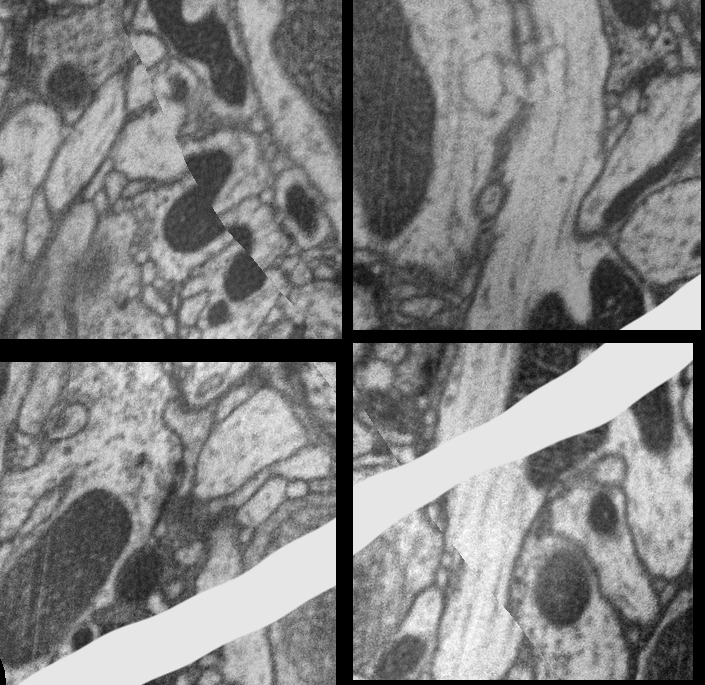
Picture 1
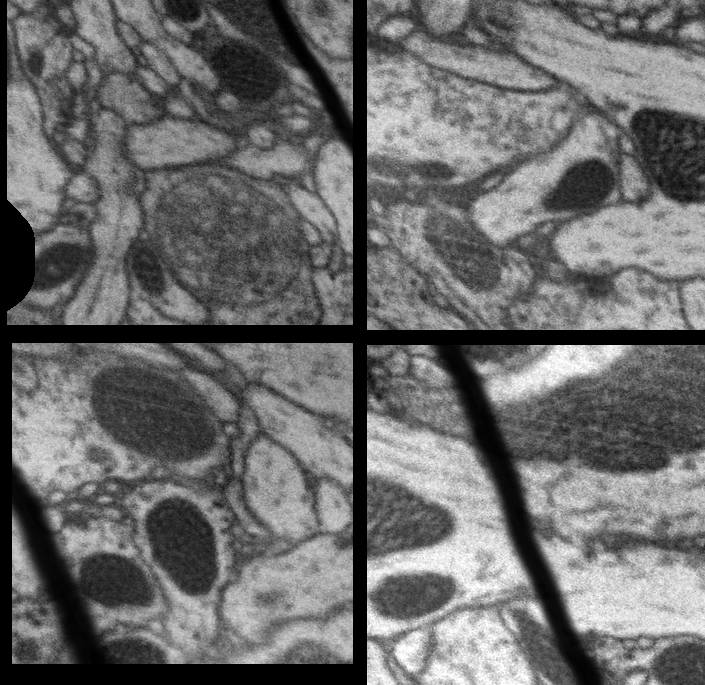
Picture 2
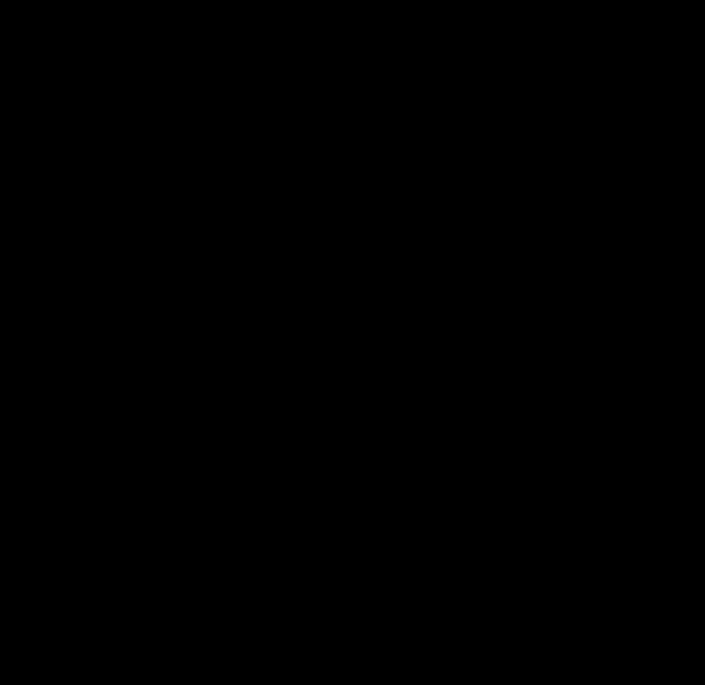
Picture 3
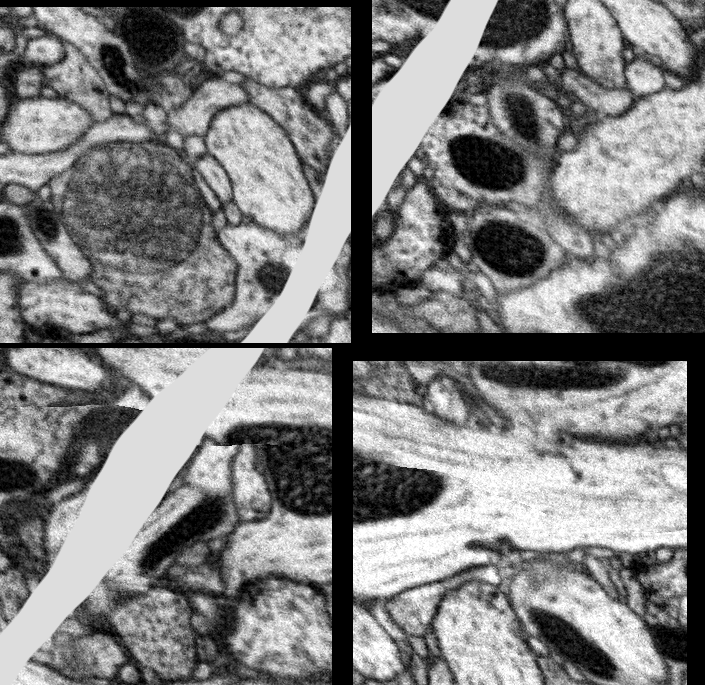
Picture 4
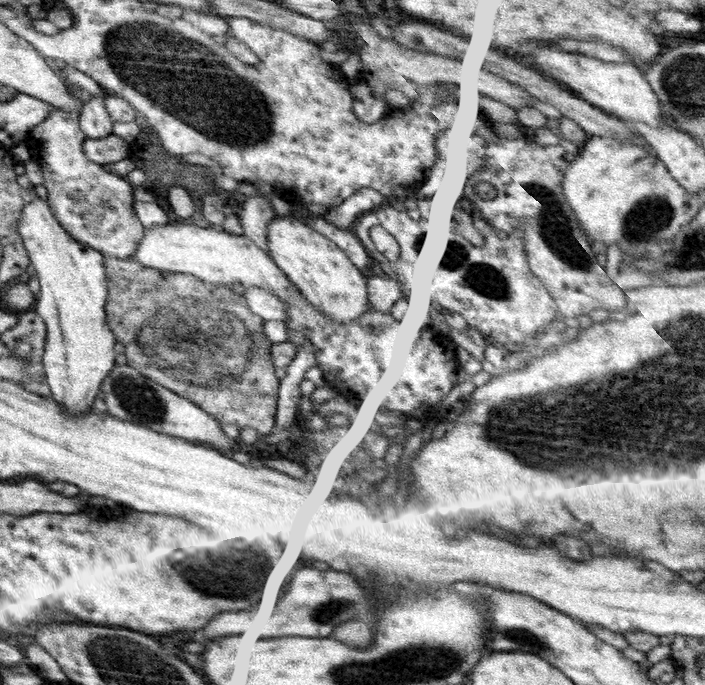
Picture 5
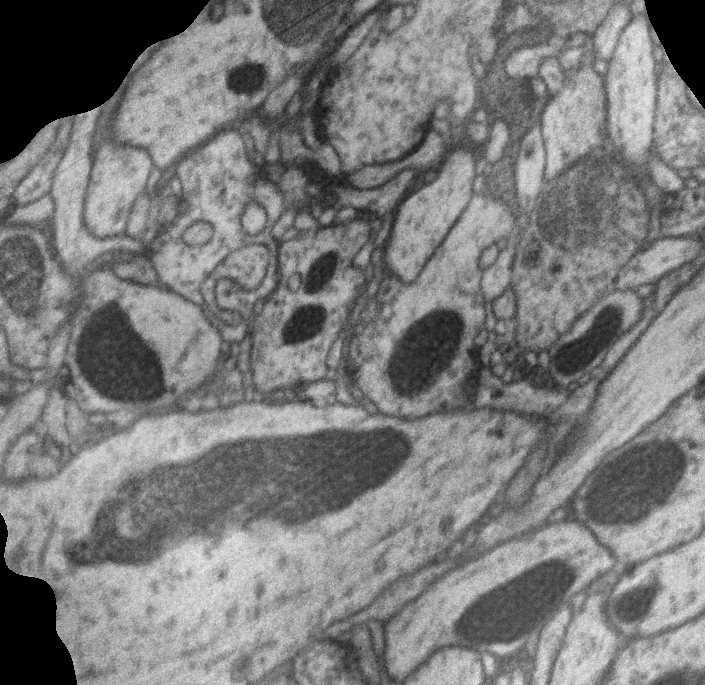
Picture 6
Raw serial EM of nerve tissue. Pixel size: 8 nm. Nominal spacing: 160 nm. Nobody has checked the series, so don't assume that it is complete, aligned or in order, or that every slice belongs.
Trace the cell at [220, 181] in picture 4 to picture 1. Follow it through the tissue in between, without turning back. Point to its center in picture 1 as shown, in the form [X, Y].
[255, 511]

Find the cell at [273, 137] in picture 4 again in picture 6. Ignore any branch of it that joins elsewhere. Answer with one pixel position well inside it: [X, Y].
[426, 215]

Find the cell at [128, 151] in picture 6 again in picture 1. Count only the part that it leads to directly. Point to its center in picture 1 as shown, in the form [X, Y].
[89, 141]

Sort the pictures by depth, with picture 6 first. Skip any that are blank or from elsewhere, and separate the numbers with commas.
6, 5, 1, 2, 4

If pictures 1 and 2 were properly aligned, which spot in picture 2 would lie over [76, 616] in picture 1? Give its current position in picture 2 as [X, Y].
[207, 4]

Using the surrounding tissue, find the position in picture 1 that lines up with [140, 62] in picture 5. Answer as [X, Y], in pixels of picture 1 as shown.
[34, 630]

